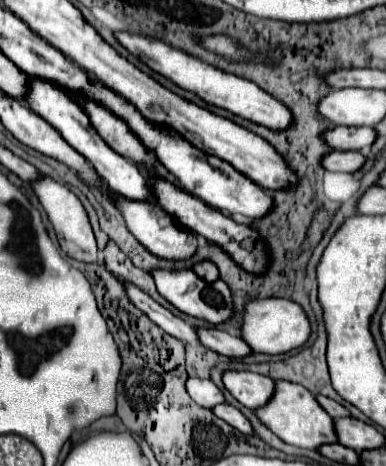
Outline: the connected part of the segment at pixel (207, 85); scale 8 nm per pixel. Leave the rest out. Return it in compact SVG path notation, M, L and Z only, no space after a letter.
M119 30L119 32L115 32L115 38L133 56L137 56L141 62L145 62L151 70L167 76L177 86L181 86L181 88L185 88L189 92L195 92L207 104L225 108L225 110L241 116L241 118L247 118L247 120L251 120L255 124L261 124L261 126L267 126L271 130L283 130L283 128L287 128L291 124L291 112L279 100L275 100L265 90L261 90L257 84L253 84L253 82L249 82L245 78L239 78L239 76L233 76L229 72L223 72L223 70L219 70L219 68L215 68L211 64L201 62L199 58L195 60L191 54L187 54L183 50L175 50L175 46L167 46L165 42L159 42L159 40L149 40L143 34L133 34L129 30Z

